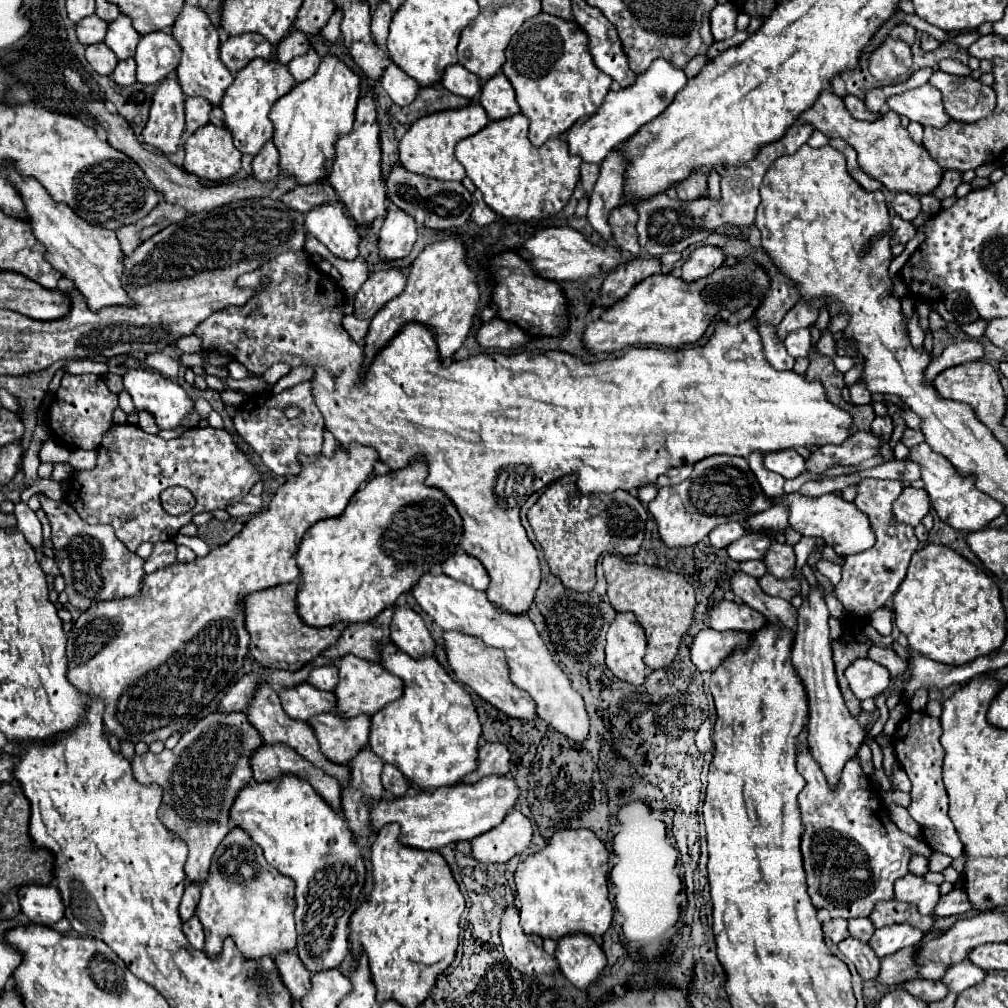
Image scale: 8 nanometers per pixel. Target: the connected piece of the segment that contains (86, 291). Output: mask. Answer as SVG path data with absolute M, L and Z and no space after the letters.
M4 166L4 174L22 196L26 210L30 214L34 236L38 236L38 240L42 240L42 244L46 246L46 258L56 270L60 270L66 278L70 278L74 286L86 296L88 308L92 312L98 312L104 306L130 306L132 300L122 290L122 282L120 282L124 254L120 250L120 242L116 234L106 228L96 228L92 224L86 224L86 220L70 212L66 204L58 204L50 200L42 184L38 184L36 180L18 176L14 168Z

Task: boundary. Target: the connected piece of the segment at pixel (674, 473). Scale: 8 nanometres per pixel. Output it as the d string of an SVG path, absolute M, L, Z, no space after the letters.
M684 464L684 466L680 466L680 468L672 468L672 470L668 470L666 474L662 474L660 478L658 478L658 486L668 486L668 484L680 484L680 482L684 482L688 476L690 476L690 472L692 472L692 464Z

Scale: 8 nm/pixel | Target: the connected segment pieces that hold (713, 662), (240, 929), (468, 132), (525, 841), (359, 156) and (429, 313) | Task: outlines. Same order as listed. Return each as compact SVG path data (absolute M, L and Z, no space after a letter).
M712 628L700 630L690 644L690 660L700 672L714 670L736 646L746 648L750 638L752 638L750 634L734 630L726 632L716 632Z
M232 828L222 844L214 852L210 876L202 884L202 896L196 908L196 916L204 926L208 958L216 958L222 952L222 942L232 938L244 960L260 960L264 956L276 958L276 968L282 984L292 1000L300 1002L310 992L310 974L304 972L302 962L296 958L296 928L294 928L294 882L270 866L262 850L254 846L250 836L240 828Z
M472 102L466 108L424 116L424 118L416 120L410 126L410 130L404 134L404 138L400 140L400 164L404 168L408 168L410 172L422 174L426 178L430 176L430 178L442 180L442 182L452 182L452 180L460 182L466 176L466 172L464 172L462 164L454 158L454 148L460 140L476 134L486 124L488 124L488 116L486 116L484 108L476 102Z
M512 810L506 814L502 824L470 840L470 850L472 858L482 864L502 864L508 862L512 856L520 854L524 848L528 848L530 840L530 820L522 812Z
M366 92L358 100L356 120L350 134L338 140L336 158L332 172L328 174L328 182L334 186L338 196L342 198L346 210L352 214L356 224L372 224L374 218L386 214L386 186L382 180L382 152L380 152L380 122L372 92Z
M446 238L440 242L434 242L422 250L422 254L414 260L414 264L408 268L408 280L406 288L400 296L392 300L392 304L386 304L382 312L370 322L370 330L364 338L364 364L370 366L376 358L376 354L404 328L408 322L426 324L434 332L434 342L438 344L438 354L446 362L464 342L464 338L470 334L472 318L478 312L478 286L476 276L466 264L464 254L464 242L460 238Z

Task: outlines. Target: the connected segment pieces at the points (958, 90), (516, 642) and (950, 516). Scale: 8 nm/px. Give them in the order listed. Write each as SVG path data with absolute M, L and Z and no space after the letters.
M936 70L928 84L942 92L942 104L952 120L974 122L986 118L994 110L994 90L970 76L950 76L942 70Z
M424 572L418 582L410 588L412 596L420 604L420 608L442 628L442 630L458 630L468 636L482 638L488 646L502 648L506 652L506 662L510 668L510 680L516 688L526 690L536 702L536 714L544 722L548 722L554 730L564 736L582 742L588 736L590 720L584 708L582 696L570 686L568 676L560 670L560 666L552 660L552 654L544 646L540 634L528 616L510 616L508 612L500 612L490 600L486 592L474 590L468 584L456 582L446 574L430 574Z
M926 442L910 448L910 454L908 454L906 460L920 464L924 490L928 492L930 504L938 512L940 520L946 522L948 526L952 526L956 530L964 530L964 532L976 532L976 530L982 530L990 520L994 520L996 516L1002 514L1004 508L1002 508L1000 502L996 502L988 494L980 492L974 486L974 478L972 476L966 478L966 476L958 474L954 470L954 466L950 462L946 462L942 456L938 456L936 452L932 452L932 448Z

